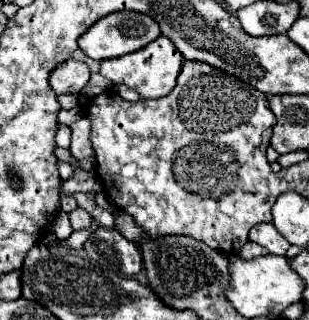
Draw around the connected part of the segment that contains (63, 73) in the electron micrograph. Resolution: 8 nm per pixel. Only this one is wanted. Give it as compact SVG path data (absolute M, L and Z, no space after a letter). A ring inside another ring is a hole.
M67 59L49 73L49 85L57 95L79 93L89 81L89 67L81 61Z

